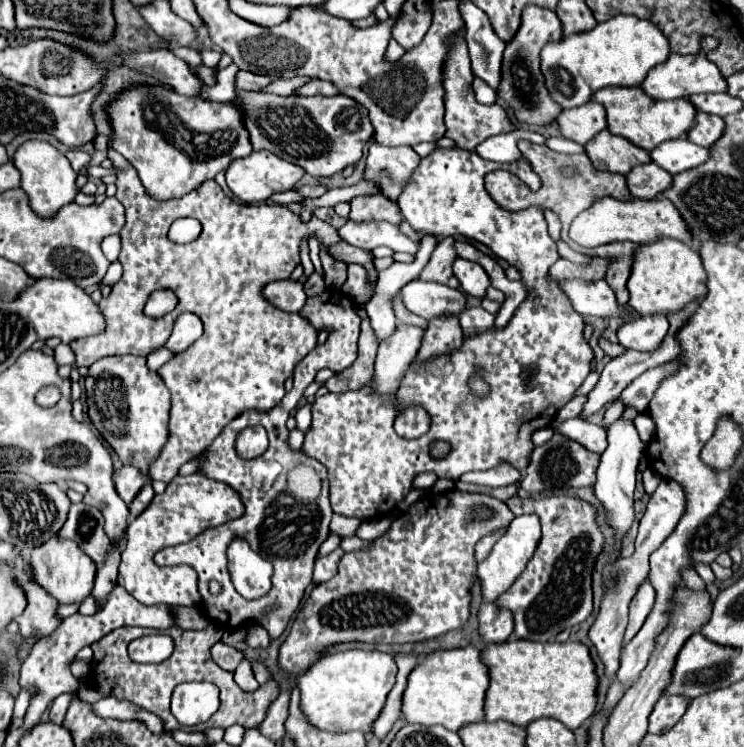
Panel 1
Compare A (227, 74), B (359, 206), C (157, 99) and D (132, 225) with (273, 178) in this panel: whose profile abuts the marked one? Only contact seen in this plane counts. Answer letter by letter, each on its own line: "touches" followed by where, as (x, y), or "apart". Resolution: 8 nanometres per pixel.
A: apart
B: apart
C: touches (235, 159)
D: touches (252, 202)

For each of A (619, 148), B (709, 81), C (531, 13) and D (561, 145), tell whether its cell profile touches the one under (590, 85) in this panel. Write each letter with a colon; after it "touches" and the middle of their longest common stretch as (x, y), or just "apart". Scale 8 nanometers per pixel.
A: apart
B: touches (652, 68)
C: touches (543, 75)
D: apart

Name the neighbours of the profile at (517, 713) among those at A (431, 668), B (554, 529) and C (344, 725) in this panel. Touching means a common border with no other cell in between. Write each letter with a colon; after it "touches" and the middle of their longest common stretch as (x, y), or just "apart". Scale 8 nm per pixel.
A: touches (488, 682)
B: touches (532, 640)
C: apart

